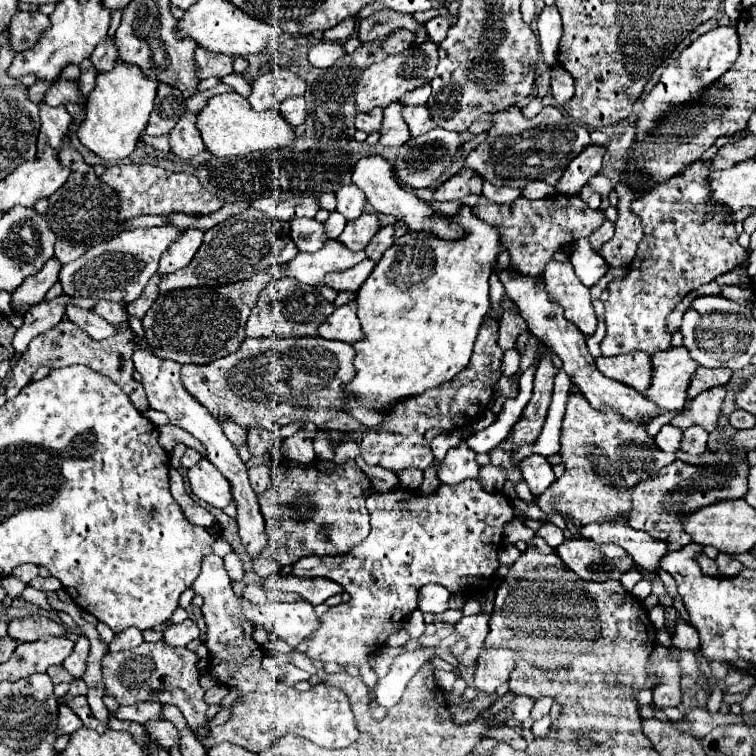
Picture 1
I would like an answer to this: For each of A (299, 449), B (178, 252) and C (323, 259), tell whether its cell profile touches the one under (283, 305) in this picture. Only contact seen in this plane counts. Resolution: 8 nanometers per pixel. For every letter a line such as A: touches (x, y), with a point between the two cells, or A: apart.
A: apart
B: apart
C: touches (301, 282)

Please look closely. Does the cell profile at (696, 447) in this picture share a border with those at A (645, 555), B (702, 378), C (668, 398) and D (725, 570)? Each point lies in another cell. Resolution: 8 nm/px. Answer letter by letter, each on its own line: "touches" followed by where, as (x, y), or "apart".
A: apart
B: apart
C: apart
D: apart

